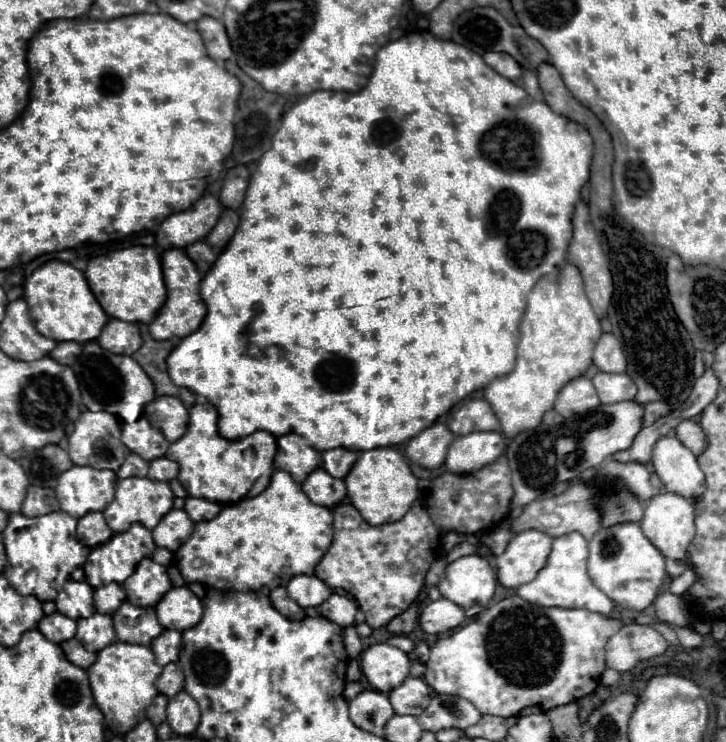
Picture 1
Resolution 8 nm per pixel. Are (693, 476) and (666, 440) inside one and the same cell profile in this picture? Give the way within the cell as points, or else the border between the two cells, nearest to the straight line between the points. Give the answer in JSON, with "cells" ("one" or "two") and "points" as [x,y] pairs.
{"cells":"one","points":[[682,466]]}

